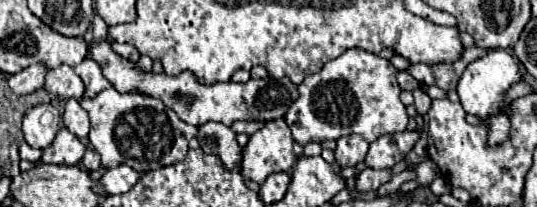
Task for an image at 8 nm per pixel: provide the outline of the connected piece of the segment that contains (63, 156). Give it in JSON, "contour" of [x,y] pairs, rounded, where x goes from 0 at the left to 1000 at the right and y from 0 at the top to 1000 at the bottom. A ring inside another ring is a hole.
{"contour":[[[115,618],[108,638],[108,657],[101,667],[101,686],[82,725],[82,754],[74,763],[78,792],[123,792],[123,802],[138,802],[153,773],[160,734],[160,705],[123,618]]]}

